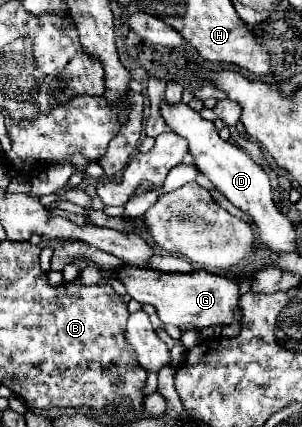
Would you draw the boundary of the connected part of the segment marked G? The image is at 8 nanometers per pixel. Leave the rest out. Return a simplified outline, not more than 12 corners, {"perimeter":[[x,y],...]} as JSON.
{"perimeter":[[124,265],[116,279],[164,325],[240,319],[238,283]]}

